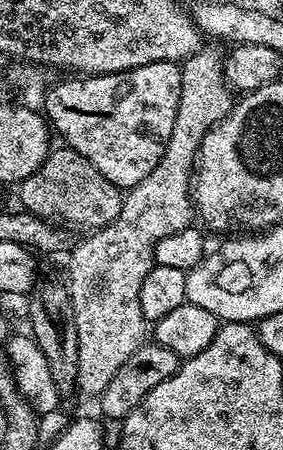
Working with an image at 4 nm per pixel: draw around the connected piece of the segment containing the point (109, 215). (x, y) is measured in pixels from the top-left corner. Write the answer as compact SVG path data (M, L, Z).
M70 148L52 149L47 159L22 182L18 183L19 198L23 201L22 209L38 218L56 220L64 218L75 226L100 228L109 226L121 212L124 195L120 187L114 186L85 156Z

